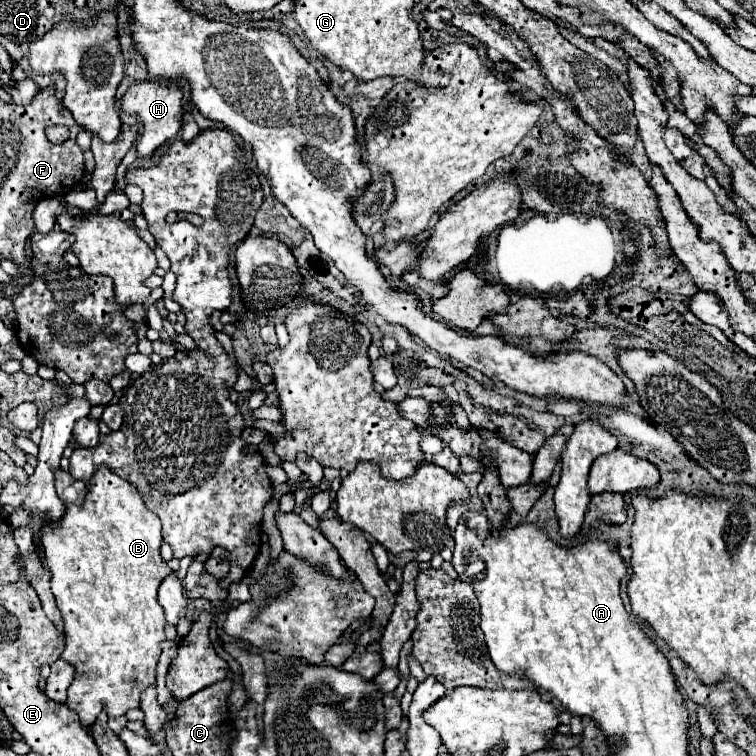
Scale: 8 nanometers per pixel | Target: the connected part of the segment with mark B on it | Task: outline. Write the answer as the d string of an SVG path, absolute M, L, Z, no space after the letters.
M98 466L90 490L82 506L66 506L64 518L56 526L42 528L44 562L52 572L50 590L64 618L66 646L62 660L74 664L74 680L68 688L66 706L74 710L86 730L92 728L96 716L104 710L108 718L124 716L132 708L140 708L142 692L156 682L156 664L164 638L164 612L156 592L162 580L172 572L160 556L160 520L150 512L136 488L110 472L108 466Z

